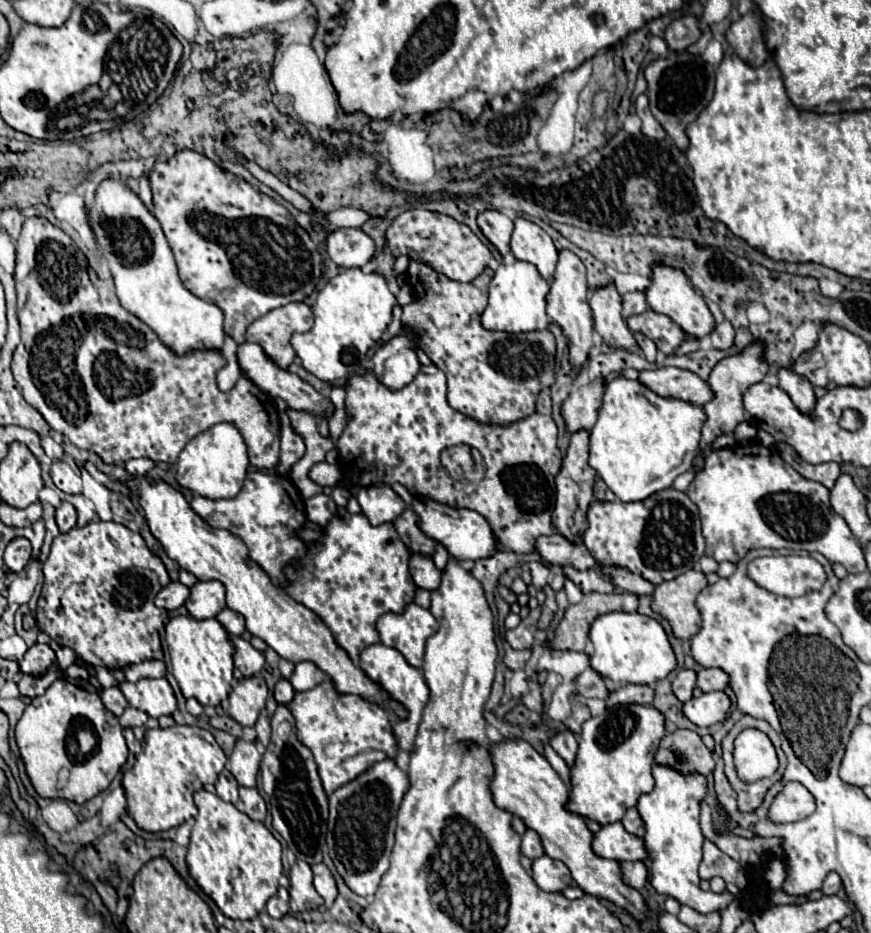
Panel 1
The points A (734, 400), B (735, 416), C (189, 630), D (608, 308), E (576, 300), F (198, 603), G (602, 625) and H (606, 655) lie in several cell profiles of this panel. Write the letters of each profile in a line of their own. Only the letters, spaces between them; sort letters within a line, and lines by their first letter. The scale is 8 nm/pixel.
A B
C
D
E
F
G H

